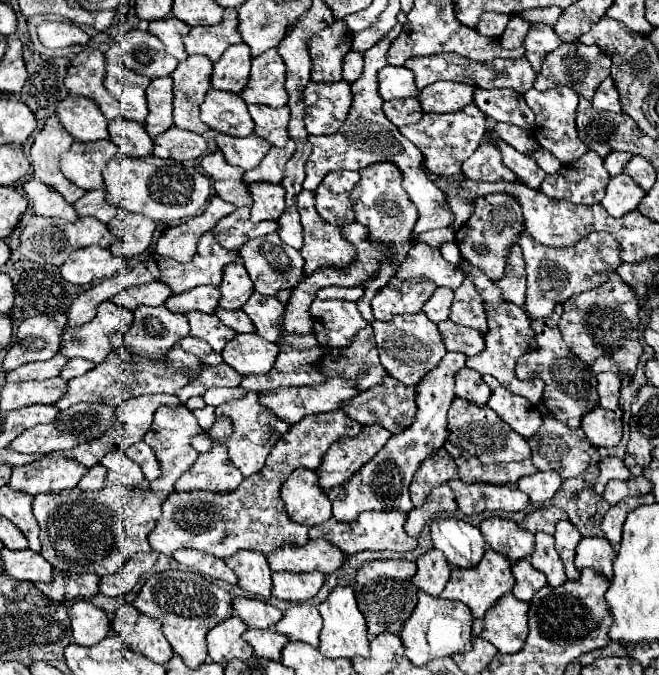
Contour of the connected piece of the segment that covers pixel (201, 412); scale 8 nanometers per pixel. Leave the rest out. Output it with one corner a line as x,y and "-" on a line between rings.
206,405
204,409
196,409
192,413
194,413
194,417
196,417
203,431
207,431
216,419
215,407
210,407
210,405

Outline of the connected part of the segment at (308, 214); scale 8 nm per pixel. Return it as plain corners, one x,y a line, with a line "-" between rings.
302,191
298,195
298,211
304,227
304,247
300,249
304,257
304,275
314,273
322,265
344,269
354,259
354,247
342,239
340,227
326,223
314,205
314,193

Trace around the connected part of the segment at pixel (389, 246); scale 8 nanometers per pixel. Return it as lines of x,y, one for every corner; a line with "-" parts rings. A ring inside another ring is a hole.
376,163
370,167
360,169
360,181
356,183
356,187
350,193
350,203
352,209
356,213
356,221
360,225
364,225
368,229
368,241
376,243
376,245
384,245
386,247
386,257
380,261
380,273
374,275
372,279
368,279
368,283
364,283
364,295
362,299
356,303
360,315
372,323
376,317
372,315
372,299
376,297
376,291
380,291
380,287
388,285
388,281
396,275
400,263
404,263
410,247
412,247
412,227
418,219
418,211
416,205
408,199
406,191
402,189
402,173
396,169
394,163

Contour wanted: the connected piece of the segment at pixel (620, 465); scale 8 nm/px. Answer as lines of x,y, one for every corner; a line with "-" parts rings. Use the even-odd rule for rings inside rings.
606,457
606,459
600,461
600,477
598,477
596,485
594,485
594,491
602,495
606,483
608,483
610,479
620,479
620,481
628,481
628,479
630,479
628,467
626,467
624,461
618,459
618,457

